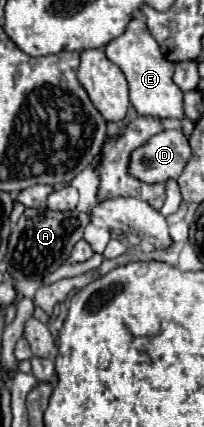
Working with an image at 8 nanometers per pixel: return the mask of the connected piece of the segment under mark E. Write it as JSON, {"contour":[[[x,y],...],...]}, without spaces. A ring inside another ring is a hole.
{"contour":[[[133,17],[129,23],[127,31],[119,37],[113,39],[105,47],[107,57],[121,67],[121,71],[127,77],[129,83],[129,99],[135,111],[141,117],[157,117],[157,119],[183,119],[183,91],[175,85],[173,81],[173,69],[175,65],[167,61],[157,47],[157,41],[149,33],[145,21],[141,17]]]}

